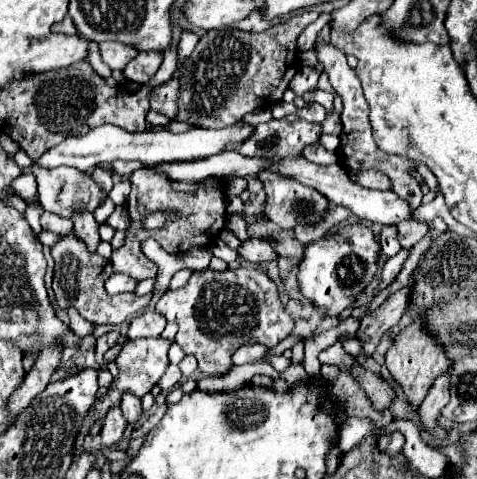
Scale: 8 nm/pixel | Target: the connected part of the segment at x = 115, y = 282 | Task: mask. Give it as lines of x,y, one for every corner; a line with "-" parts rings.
113,274
105,282
107,292
133,292
135,286
137,286
137,282
127,274

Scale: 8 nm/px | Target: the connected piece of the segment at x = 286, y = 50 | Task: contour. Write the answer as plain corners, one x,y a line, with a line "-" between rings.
309,10
303,14
297,14
289,18
283,24
277,24
265,32
243,32
243,30
231,30
231,28
221,28
221,30
209,30
195,46
193,54
187,58
181,70
181,94
179,94
179,112
177,120
179,122
189,122
201,128
225,128
235,124
245,116
245,94
255,94
257,98
279,102
283,98
283,92
287,90
289,82
297,74
297,38
303,32
305,26
315,22
319,18
317,10

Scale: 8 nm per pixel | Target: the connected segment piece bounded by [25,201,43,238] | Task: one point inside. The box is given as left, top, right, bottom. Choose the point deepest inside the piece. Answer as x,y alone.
33,212

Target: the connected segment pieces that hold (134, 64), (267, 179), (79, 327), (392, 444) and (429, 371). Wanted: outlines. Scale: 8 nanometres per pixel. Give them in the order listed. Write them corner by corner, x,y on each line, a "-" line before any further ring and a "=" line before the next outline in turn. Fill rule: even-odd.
139,52
127,64
127,68
123,68
123,74
131,82
145,84
145,82
149,82
155,76
155,72
159,70
161,62
163,62
163,56
157,54
157,52
=
261,172
259,178
267,192
263,214
283,230
293,230
297,224
315,224
327,214
329,206
323,206
323,196
313,188
271,172
=
70,307
67,310
67,313
70,318
69,328
79,337
85,337
92,335
95,329
95,325
88,320
85,320
77,310
73,307
=
391,432
391,434
381,436
377,446
381,448
381,452
385,452
385,454
389,454
389,456
395,456
397,452
401,452
403,444
405,444
403,434
401,434
401,432
=
419,322
407,326
395,340
393,340
393,346
389,348
387,356
385,356
385,366
387,370
391,372
391,378
401,386
403,394
407,396
407,402
409,402
409,408
413,412
419,410
419,404
421,400
427,396
429,388
433,386
435,378
437,376
443,376
449,368
449,358
445,356
445,352
441,350
439,342
433,340
431,334
427,334
423,330
423,326

